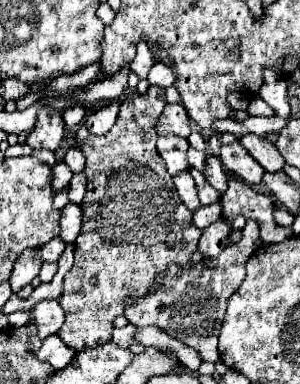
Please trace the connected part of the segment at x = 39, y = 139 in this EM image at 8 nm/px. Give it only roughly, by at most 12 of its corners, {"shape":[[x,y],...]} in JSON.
{"shape":[[55,110],[39,112],[27,144],[57,150],[65,122]]}

